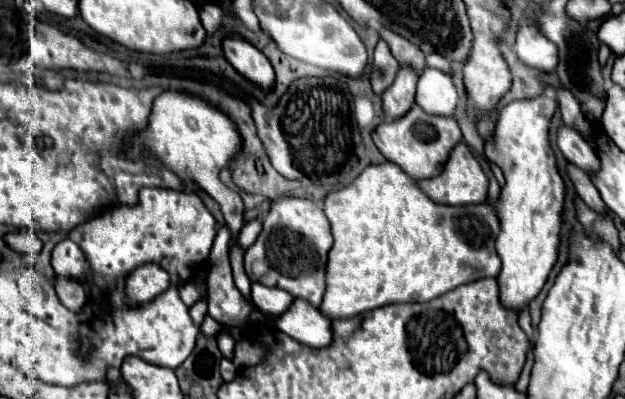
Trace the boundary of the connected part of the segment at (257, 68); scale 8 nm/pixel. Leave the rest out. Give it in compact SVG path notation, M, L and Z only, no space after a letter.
M228 37L222 41L222 47L226 59L242 77L256 83L262 91L270 91L276 85L276 75L268 57L254 45L244 39Z

